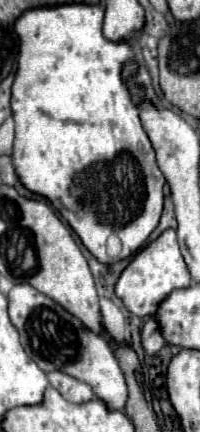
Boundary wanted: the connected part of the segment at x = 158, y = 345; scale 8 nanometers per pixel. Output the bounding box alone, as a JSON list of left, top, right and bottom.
[141,318,165,354]

